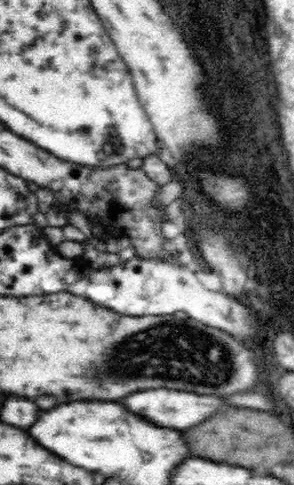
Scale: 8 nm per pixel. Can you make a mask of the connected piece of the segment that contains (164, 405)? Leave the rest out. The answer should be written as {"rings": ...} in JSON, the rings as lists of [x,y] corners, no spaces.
{"rings":[[[156,388],[156,390],[144,390],[144,392],[134,392],[126,398],[120,400],[122,406],[126,406],[130,412],[134,412],[136,416],[144,418],[146,422],[156,424],[162,428],[172,428],[182,430],[187,427],[193,427],[201,420],[207,419],[216,411],[216,406],[228,406],[229,404],[222,402],[216,396],[200,396],[200,394],[192,394],[192,392],[176,392],[176,390],[164,390],[164,388]]]}

